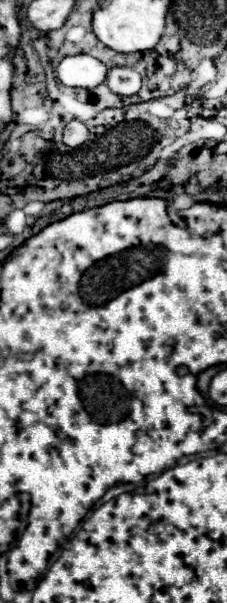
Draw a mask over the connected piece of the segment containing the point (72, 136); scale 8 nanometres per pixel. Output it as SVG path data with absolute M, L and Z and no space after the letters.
M70 121L64 129L64 143L68 147L80 147L88 139L88 127L82 121Z

